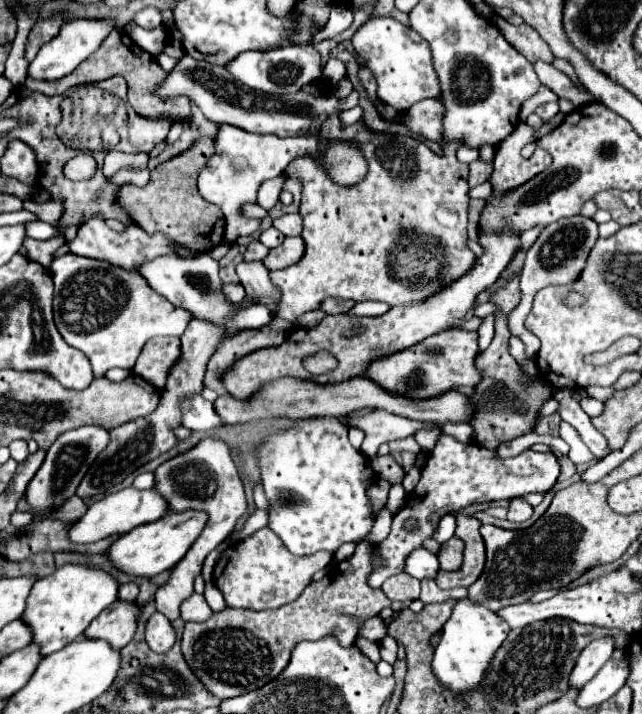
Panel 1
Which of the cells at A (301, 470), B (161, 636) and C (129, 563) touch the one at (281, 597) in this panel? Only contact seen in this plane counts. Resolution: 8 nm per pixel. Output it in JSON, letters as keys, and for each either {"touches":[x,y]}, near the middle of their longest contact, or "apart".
{"A":{"touches":[293,552]},"B":"apart","C":"apart"}

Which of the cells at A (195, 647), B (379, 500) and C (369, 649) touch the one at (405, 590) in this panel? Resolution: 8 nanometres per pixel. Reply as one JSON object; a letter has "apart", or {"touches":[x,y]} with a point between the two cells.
{"A":{"touches":[385,594]},"B":"apart","C":"apart"}

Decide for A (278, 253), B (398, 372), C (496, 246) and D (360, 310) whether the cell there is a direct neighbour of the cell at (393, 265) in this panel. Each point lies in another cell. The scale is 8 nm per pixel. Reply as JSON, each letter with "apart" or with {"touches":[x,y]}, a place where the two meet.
{"A":{"touches":[297,260]},"B":"apart","C":{"touches":[438,291]},"D":{"touches":[375,301]}}

